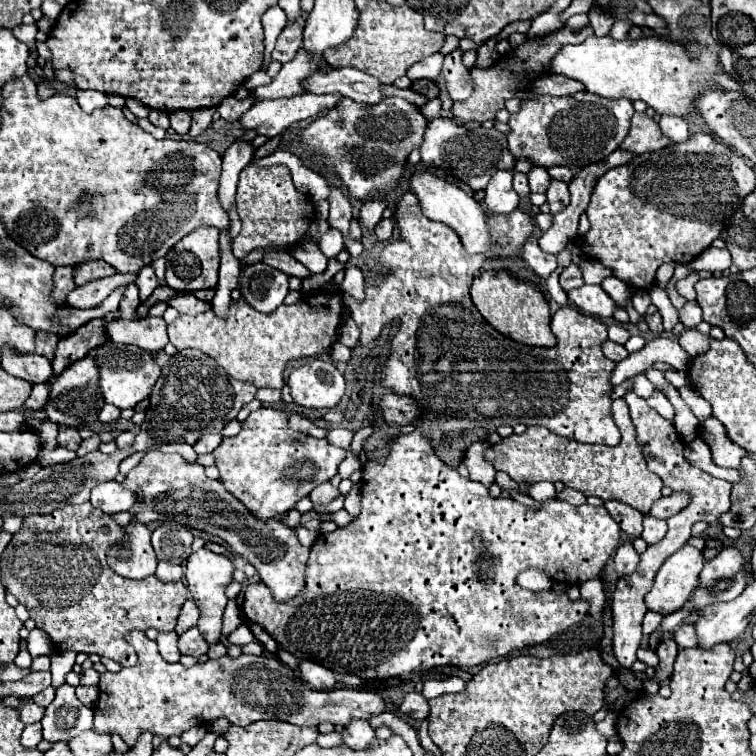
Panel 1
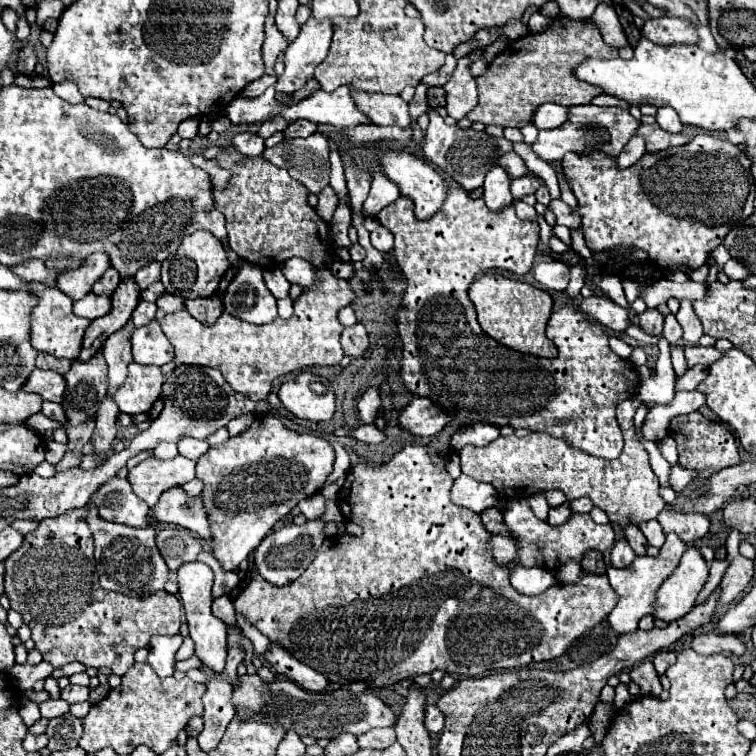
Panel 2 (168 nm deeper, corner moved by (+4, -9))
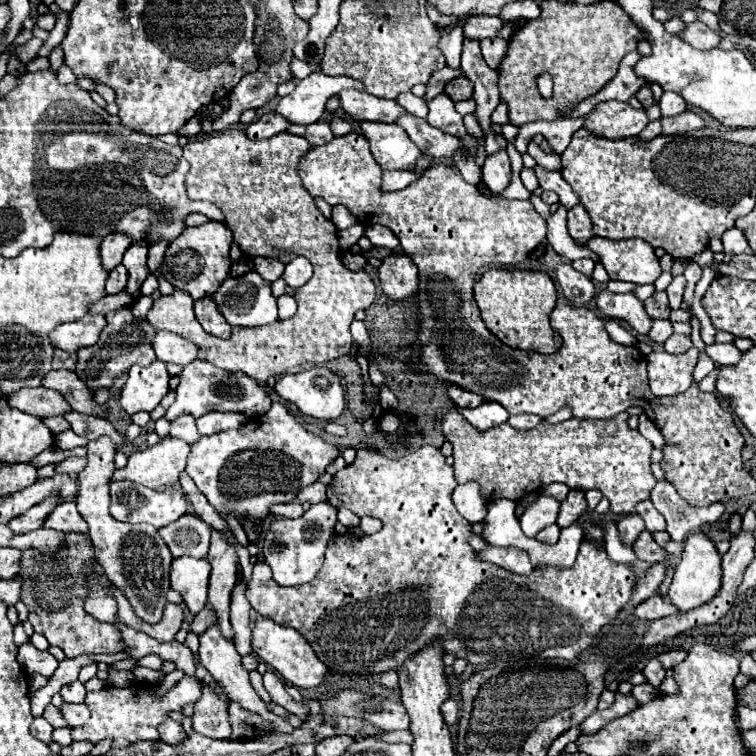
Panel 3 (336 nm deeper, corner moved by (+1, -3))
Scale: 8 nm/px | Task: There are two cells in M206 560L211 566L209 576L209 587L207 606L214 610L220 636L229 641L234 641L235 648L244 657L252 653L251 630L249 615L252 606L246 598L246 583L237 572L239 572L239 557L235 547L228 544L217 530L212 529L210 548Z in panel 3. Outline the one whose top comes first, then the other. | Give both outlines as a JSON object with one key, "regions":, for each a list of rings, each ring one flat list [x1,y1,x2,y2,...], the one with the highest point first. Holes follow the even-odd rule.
{"regions":[[[212,529,210,548,206,560,211,566,207,606,214,610,220,636,234,641,235,632,230,621,230,600,233,587,241,578,239,572,239,557,235,547,228,544,217,530]],[[239,578,231,592,230,621,235,632,235,648,242,657,252,653,249,618,251,610,252,606,246,598,245,580]]]}

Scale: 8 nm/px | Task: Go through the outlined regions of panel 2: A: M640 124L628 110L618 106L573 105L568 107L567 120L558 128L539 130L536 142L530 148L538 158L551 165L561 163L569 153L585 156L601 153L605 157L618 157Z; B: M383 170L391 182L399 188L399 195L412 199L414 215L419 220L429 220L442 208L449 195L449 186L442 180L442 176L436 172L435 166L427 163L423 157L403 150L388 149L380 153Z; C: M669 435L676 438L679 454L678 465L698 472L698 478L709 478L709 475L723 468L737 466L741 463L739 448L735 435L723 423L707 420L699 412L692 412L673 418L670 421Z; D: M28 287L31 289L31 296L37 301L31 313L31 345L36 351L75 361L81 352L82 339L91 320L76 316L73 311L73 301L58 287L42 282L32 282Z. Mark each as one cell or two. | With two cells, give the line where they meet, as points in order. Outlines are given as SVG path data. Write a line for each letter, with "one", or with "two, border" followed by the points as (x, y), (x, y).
A: one
B: one
C: one
D: one

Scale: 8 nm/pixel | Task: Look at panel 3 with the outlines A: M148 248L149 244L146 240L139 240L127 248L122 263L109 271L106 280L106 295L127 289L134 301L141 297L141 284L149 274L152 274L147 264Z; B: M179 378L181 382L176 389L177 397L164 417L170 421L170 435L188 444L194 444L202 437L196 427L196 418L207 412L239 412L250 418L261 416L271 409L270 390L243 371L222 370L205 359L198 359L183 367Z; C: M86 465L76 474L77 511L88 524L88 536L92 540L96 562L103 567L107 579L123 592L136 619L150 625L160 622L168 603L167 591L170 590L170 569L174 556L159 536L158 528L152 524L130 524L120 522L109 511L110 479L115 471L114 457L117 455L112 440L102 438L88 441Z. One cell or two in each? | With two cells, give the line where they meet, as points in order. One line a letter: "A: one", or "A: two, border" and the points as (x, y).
A: two, border (122, 262), (127, 272), (126, 288)
B: two, border (195, 418), (189, 412), (184, 412), (170, 421)
C: one

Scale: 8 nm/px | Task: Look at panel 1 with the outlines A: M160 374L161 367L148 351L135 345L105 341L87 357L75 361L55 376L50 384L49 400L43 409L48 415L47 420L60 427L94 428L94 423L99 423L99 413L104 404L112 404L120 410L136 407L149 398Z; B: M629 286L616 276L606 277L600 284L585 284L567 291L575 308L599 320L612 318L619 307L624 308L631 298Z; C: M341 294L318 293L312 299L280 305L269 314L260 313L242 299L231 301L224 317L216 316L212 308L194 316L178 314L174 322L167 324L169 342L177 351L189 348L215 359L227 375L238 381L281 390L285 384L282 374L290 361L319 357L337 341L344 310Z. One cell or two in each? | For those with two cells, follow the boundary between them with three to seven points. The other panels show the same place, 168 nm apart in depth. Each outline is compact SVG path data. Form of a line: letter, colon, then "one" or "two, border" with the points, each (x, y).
A: two, border (92, 353), (92, 358), (99, 372), (100, 394), (105, 403)
B: two, border (600, 284), (608, 295), (619, 306)
C: one

